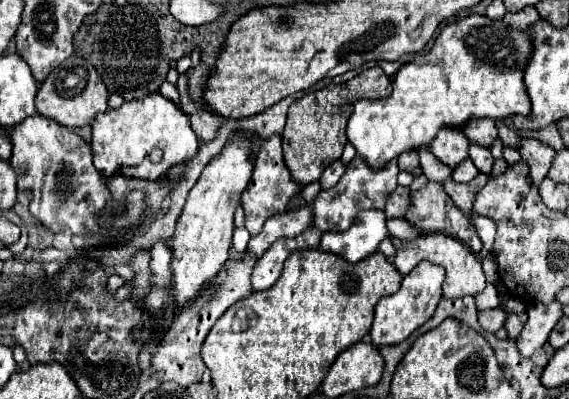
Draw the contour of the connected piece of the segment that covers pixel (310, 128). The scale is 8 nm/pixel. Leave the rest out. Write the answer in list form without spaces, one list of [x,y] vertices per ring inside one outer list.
[[[373,66],[345,84],[331,84],[319,92],[305,94],[303,98],[295,100],[287,114],[287,124],[283,130],[283,158],[285,166],[291,172],[291,178],[297,184],[311,184],[317,182],[323,170],[341,158],[343,148],[347,144],[345,122],[353,112],[353,100],[361,98],[387,98],[391,94],[391,78],[379,66]]]

